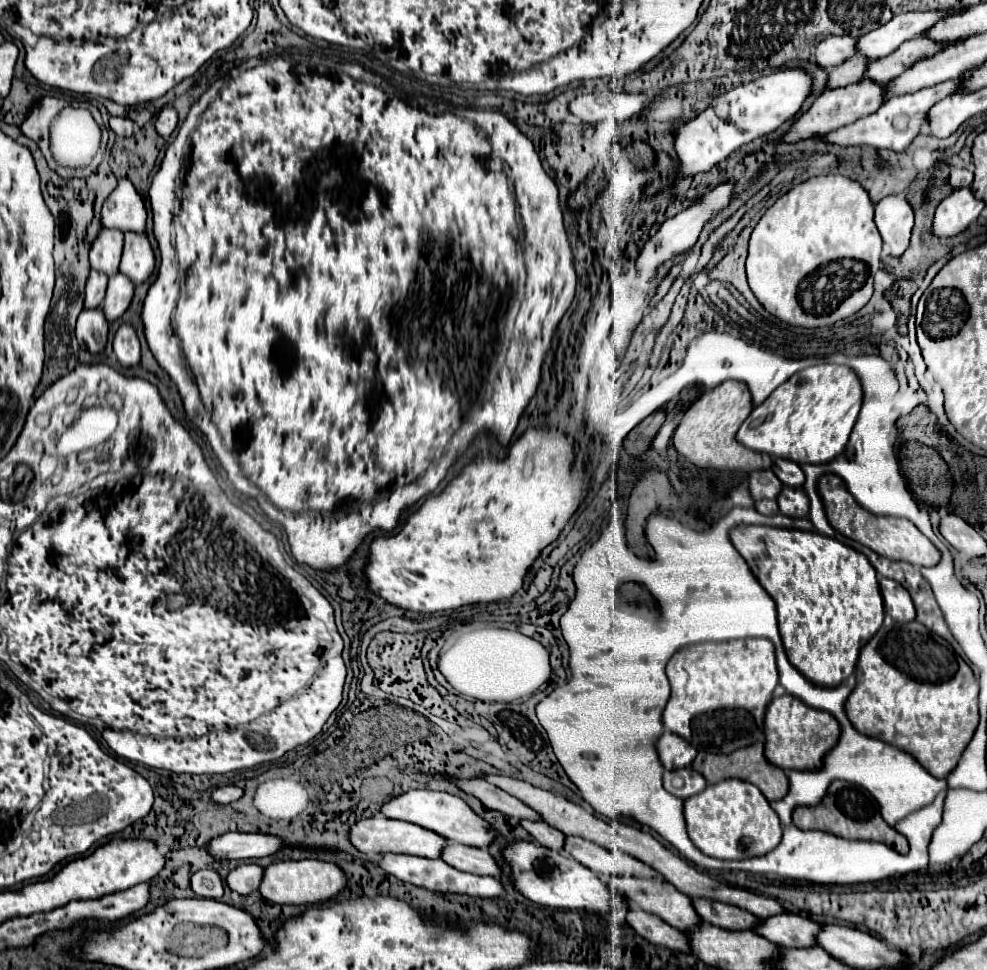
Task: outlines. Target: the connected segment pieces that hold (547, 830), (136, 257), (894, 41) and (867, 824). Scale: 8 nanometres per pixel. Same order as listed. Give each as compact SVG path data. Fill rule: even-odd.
M520 820L520 826L532 834L532 838L536 842L540 842L546 848L552 850L562 850L564 848L564 834L558 832L556 828L548 826L546 822L532 822L532 820Z
M126 232L120 272L126 274L130 280L134 280L134 284L138 286L154 272L154 266L156 266L156 258L146 234Z
M954 10L898 14L888 24L860 36L856 42L856 52L860 56L864 56L868 62L884 58L890 52L894 52L902 42L906 42L910 38L918 38L924 30L934 26L942 16L952 14L952 12Z
M834 780L828 786L828 792L820 804L796 806L792 812L792 818L800 830L822 830L822 832L828 832L828 834L834 834L840 838L874 840L874 842L882 842L882 844L894 848L900 854L908 852L908 840L882 820L874 798L869 799L862 792L850 788L850 782L844 782L844 780Z

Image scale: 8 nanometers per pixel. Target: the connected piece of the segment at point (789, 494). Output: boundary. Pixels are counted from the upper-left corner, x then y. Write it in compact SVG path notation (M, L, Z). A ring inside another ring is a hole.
M784 486L780 490L780 494L778 494L778 506L780 506L780 512L784 516L790 516L790 518L806 518L808 516L810 502L808 502L806 492L802 488Z

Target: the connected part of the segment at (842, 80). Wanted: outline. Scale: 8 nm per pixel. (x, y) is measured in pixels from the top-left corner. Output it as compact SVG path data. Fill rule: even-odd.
M860 56L848 58L846 62L842 62L842 64L838 64L838 66L828 70L826 88L834 90L834 88L842 88L842 86L858 82L862 78L866 66L868 66L868 62L864 58L860 58Z

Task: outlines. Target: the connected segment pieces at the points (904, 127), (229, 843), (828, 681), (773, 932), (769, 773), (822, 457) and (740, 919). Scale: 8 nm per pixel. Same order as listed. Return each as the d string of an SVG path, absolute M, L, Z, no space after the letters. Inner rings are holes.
M948 80L912 94L904 94L904 96L896 96L890 98L884 106L878 108L878 112L856 120L854 124L842 126L838 130L832 130L828 134L822 136L822 142L826 144L836 144L836 146L872 146L872 148L886 148L886 150L894 150L894 152L902 152L906 150L906 146L920 134L922 130L922 122L926 122L926 112L942 98L954 94L958 90L958 82L956 80Z
M226 832L206 842L204 848L210 850L210 854L214 854L218 860L246 860L274 854L278 848L282 848L282 840L268 834Z
M742 524L730 530L730 542L748 562L762 588L776 602L778 628L790 664L806 680L818 686L838 686L844 678L848 678L856 668L860 648L874 636L884 620L884 604L876 582L876 570L870 566L868 558L838 540L826 538L818 532L804 532L794 528Z
M776 914L774 918L764 918L762 926L756 926L754 932L762 934L766 940L774 942L780 948L806 948L816 946L816 934L820 924L798 914Z
M756 742L754 746L744 746L744 748L738 748L734 750L732 754L710 754L710 752L698 752L698 756L694 758L692 762L692 768L698 770L708 784L716 784L720 780L726 780L726 778L740 778L740 780L746 780L746 782L752 782L754 786L758 786L762 790L762 794L768 798L768 802L774 802L774 800L780 800L786 796L788 792L788 776L782 768L770 764L766 758L764 758L764 744L762 742Z
M818 364L786 380L766 402L742 422L736 440L756 452L790 458L798 464L824 464L846 446L862 404L862 386L854 370L838 364Z
M694 898L694 910L698 910L700 920L720 926L724 930L752 930L758 924L758 918L738 906L722 904L708 898Z

